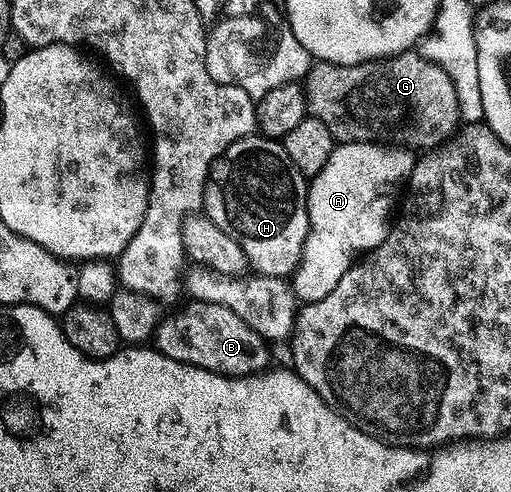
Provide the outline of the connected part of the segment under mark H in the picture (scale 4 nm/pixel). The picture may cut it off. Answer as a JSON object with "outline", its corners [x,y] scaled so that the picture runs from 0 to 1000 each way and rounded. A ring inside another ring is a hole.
{"outline":[[[511,272],[476,276],[472,285],[454,289],[438,311],[438,325],[452,333],[444,350],[427,360],[405,364],[403,384],[395,396],[399,435],[446,476],[477,508],[487,543],[507,561],[540,561],[560,565],[583,543],[591,522],[591,500],[599,492],[599,478],[607,474],[607,445],[599,433],[603,413],[603,366],[579,337],[571,337],[571,321],[564,321],[558,291],[540,285],[523,285]],[[481,380],[481,407],[489,415],[474,415],[464,423],[450,415],[442,400],[442,382]]]}

